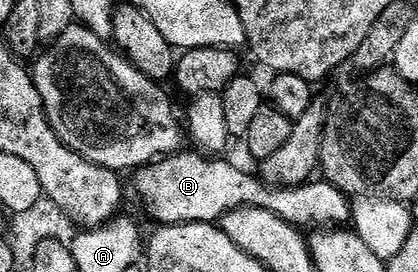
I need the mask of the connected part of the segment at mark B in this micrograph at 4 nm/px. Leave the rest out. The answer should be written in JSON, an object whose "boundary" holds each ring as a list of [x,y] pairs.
{"boundary":[[[181,150],[133,173],[134,186],[147,212],[159,225],[210,224],[219,221],[225,212],[239,208],[265,208],[297,230],[328,230],[349,223],[349,197],[333,184],[307,182],[295,188],[271,188],[253,173],[252,177],[220,160],[224,158],[203,158],[192,152]]]}

